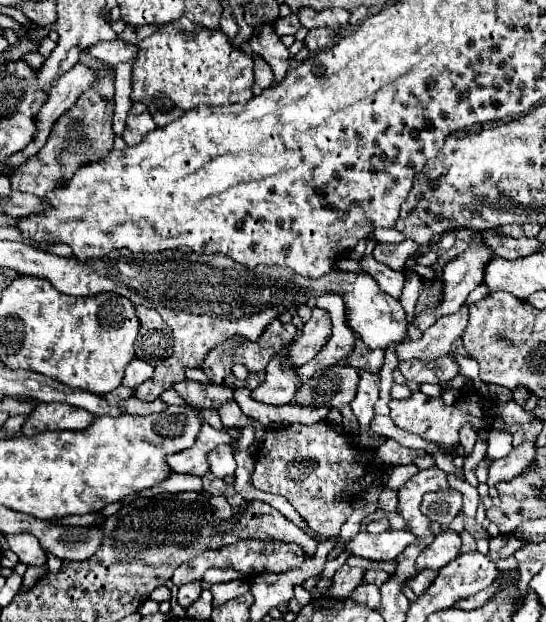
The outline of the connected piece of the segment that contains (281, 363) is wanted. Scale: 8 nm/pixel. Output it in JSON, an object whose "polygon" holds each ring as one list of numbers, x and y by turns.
{"polygon":[[292,343,284,345,268,363,266,379,260,387,252,391,252,399,266,405,284,405,290,403,296,391,298,373,292,365,288,365,288,349]]}

